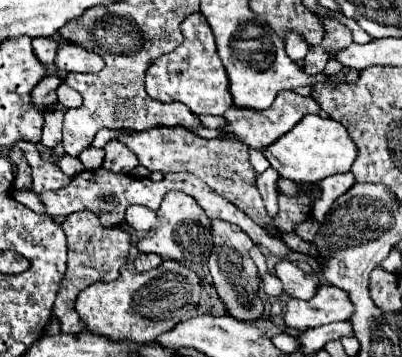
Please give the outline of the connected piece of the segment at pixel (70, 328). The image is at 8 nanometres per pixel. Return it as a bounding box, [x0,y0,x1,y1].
[53,211,131,335]

